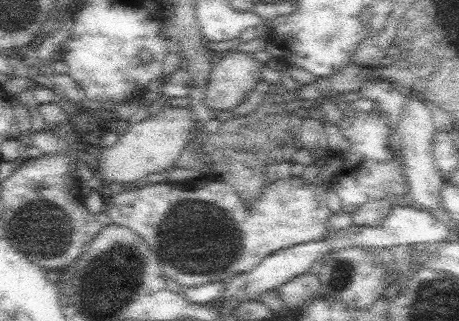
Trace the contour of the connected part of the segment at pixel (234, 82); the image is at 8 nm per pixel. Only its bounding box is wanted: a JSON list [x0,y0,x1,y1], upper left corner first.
[204,51,267,115]

